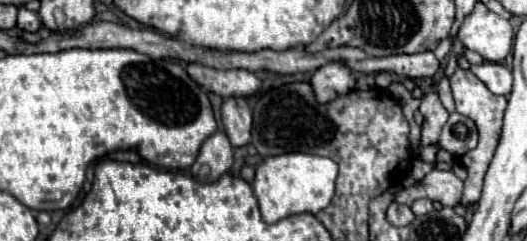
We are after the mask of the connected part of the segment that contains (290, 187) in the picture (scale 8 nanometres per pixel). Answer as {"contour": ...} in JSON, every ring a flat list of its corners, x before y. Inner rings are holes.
{"contour":[[288,152,280,156,268,156,262,164,256,166,254,194,260,204,264,222,272,224,292,214,316,214,324,210,334,196,334,182,338,176,338,166,334,160,304,152]]}

